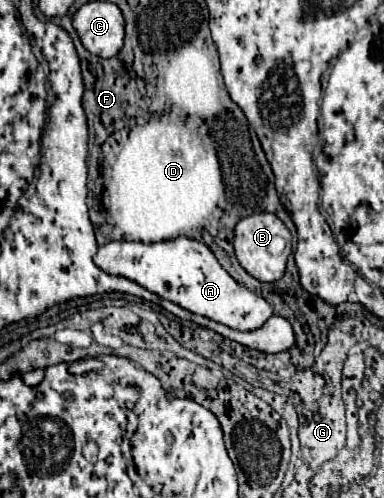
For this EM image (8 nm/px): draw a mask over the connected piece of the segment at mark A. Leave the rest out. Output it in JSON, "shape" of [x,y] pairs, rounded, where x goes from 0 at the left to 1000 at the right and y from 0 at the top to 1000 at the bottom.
{"shape":[[[482,472],[414,484],[414,488],[367,488],[367,484],[284,484],[258,496],[247,512],[247,532],[284,552],[331,556],[393,588],[461,608],[466,616],[544,637],[565,649],[622,665],[654,665],[680,657],[706,633],[706,612],[654,588],[643,576],[622,572],[560,520],[549,500],[508,480]]]}

